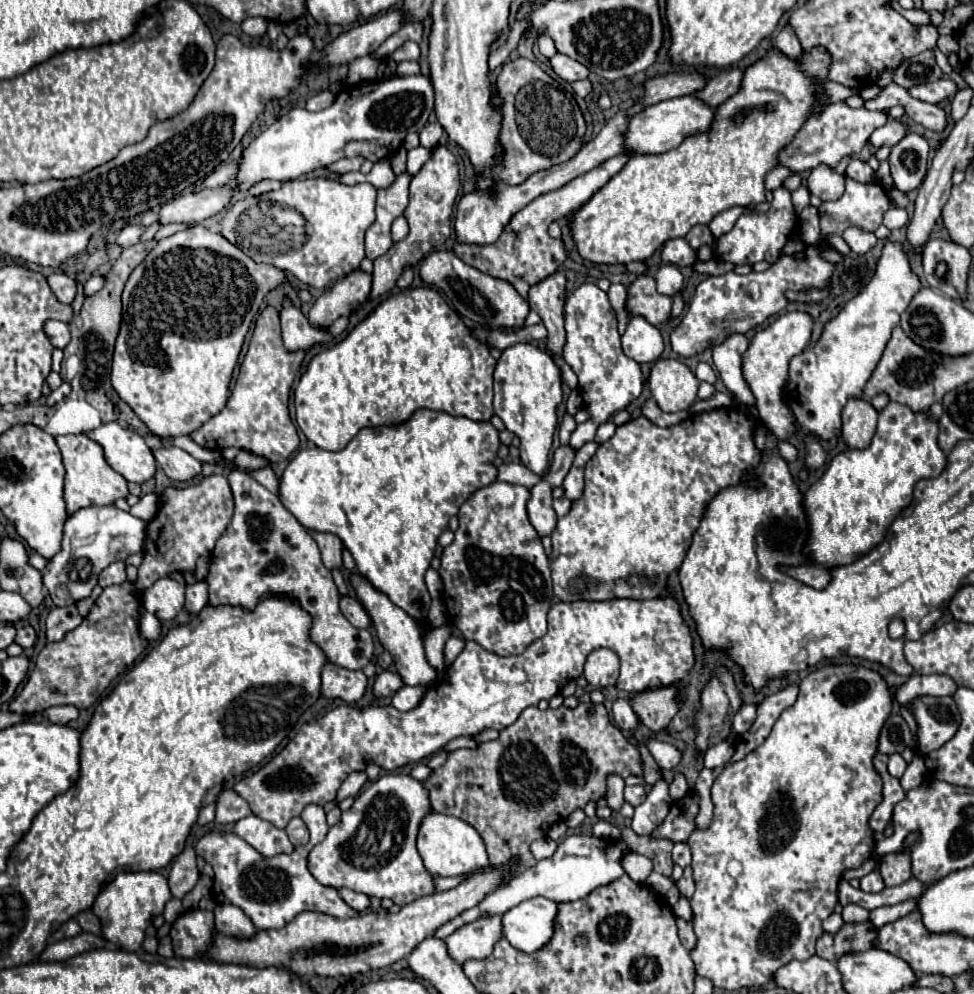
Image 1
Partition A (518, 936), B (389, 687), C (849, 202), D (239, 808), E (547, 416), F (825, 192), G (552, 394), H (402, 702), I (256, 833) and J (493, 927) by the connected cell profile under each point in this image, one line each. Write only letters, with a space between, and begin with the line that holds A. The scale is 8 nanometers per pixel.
A
B
C
D
E G
F
H
I
J

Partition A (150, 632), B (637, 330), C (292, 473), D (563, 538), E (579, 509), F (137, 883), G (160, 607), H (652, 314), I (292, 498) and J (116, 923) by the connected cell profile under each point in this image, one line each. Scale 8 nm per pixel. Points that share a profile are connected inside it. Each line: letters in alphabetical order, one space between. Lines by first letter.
A
B
C I
D E
F J
G
H

